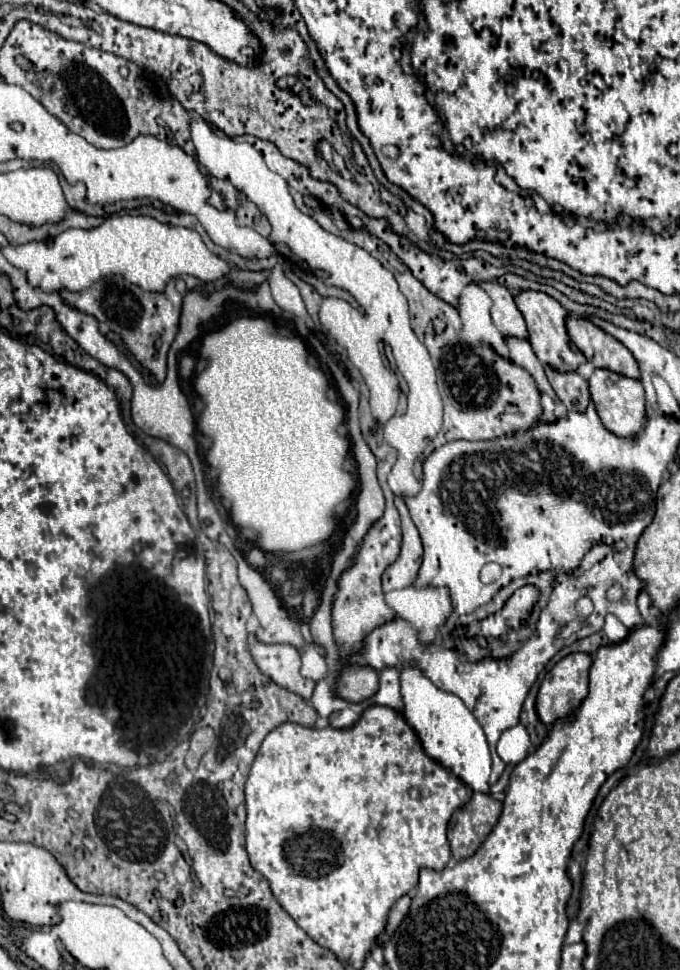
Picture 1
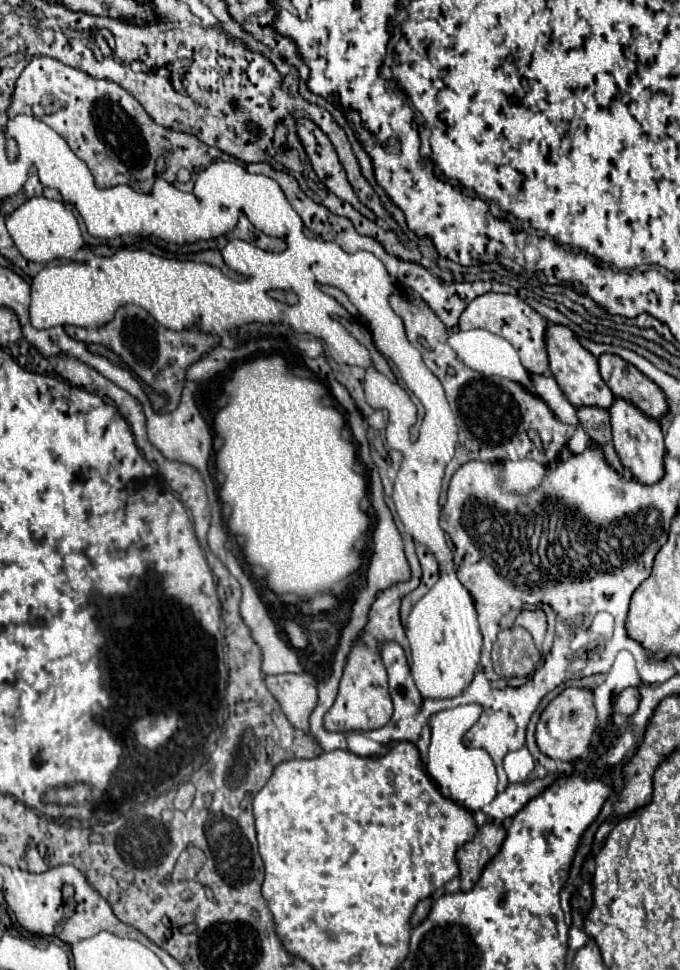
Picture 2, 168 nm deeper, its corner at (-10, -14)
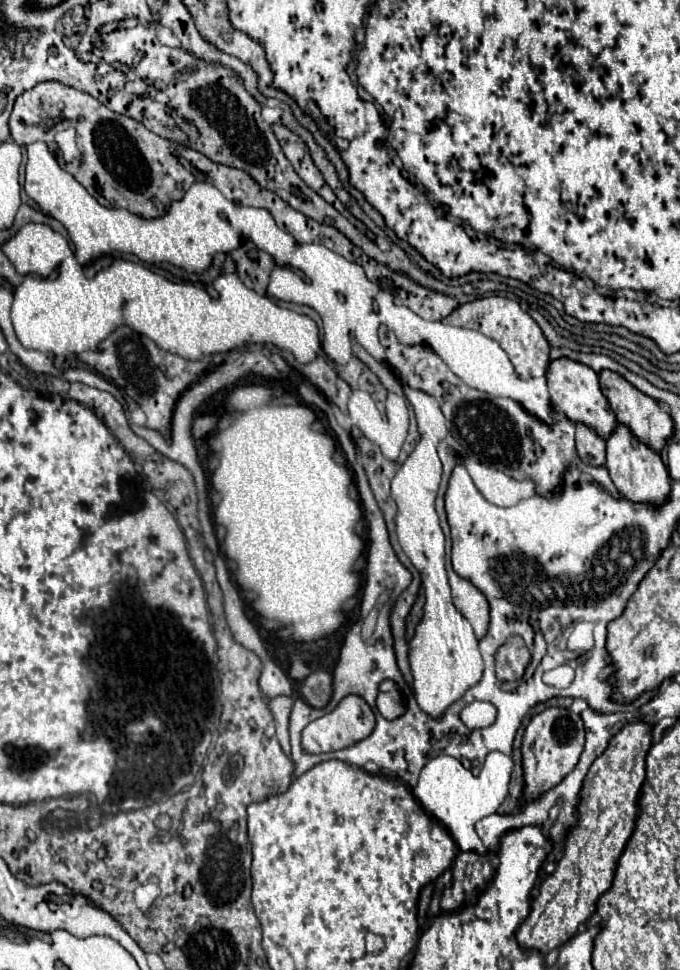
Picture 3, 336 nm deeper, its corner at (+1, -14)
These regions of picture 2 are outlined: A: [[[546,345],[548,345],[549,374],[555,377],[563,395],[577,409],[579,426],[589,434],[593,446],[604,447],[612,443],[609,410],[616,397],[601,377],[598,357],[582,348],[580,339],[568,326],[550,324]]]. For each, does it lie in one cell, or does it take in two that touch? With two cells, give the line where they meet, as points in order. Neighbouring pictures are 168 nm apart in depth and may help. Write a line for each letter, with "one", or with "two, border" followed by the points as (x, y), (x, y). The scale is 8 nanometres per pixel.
A: two, border (577, 409), (586, 405), (593, 405), (608, 411)

